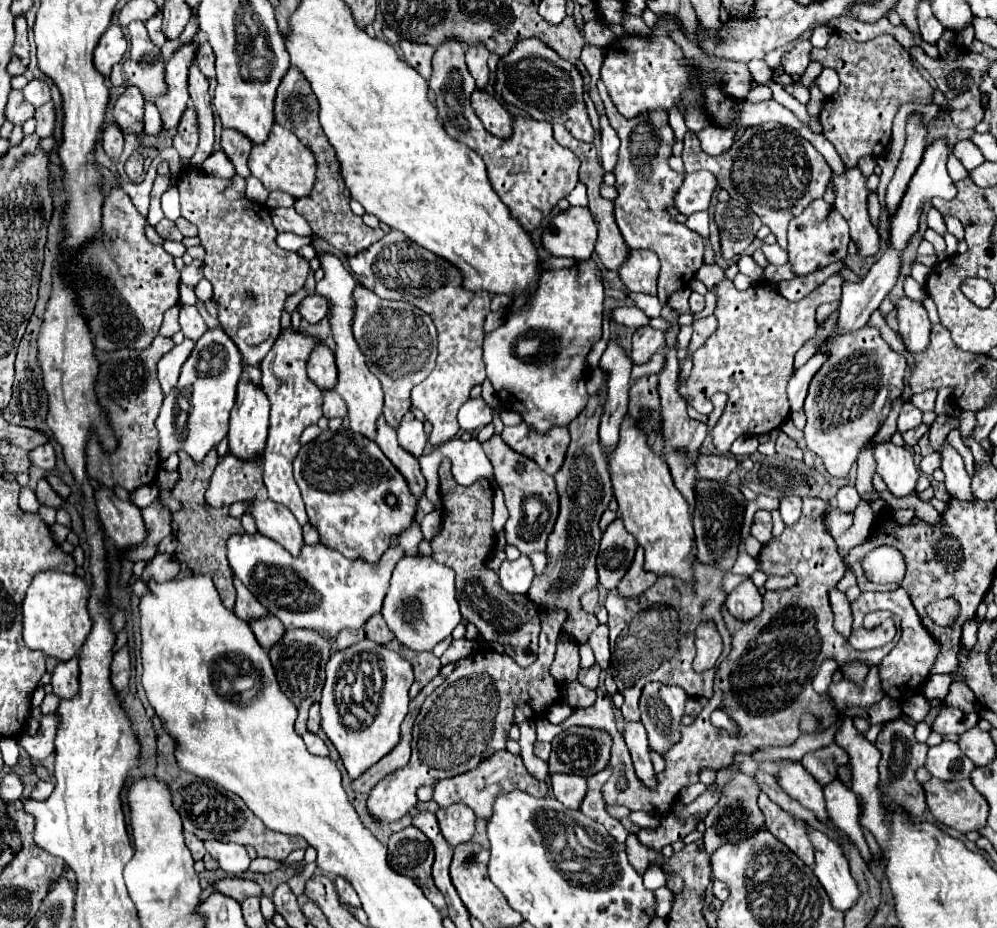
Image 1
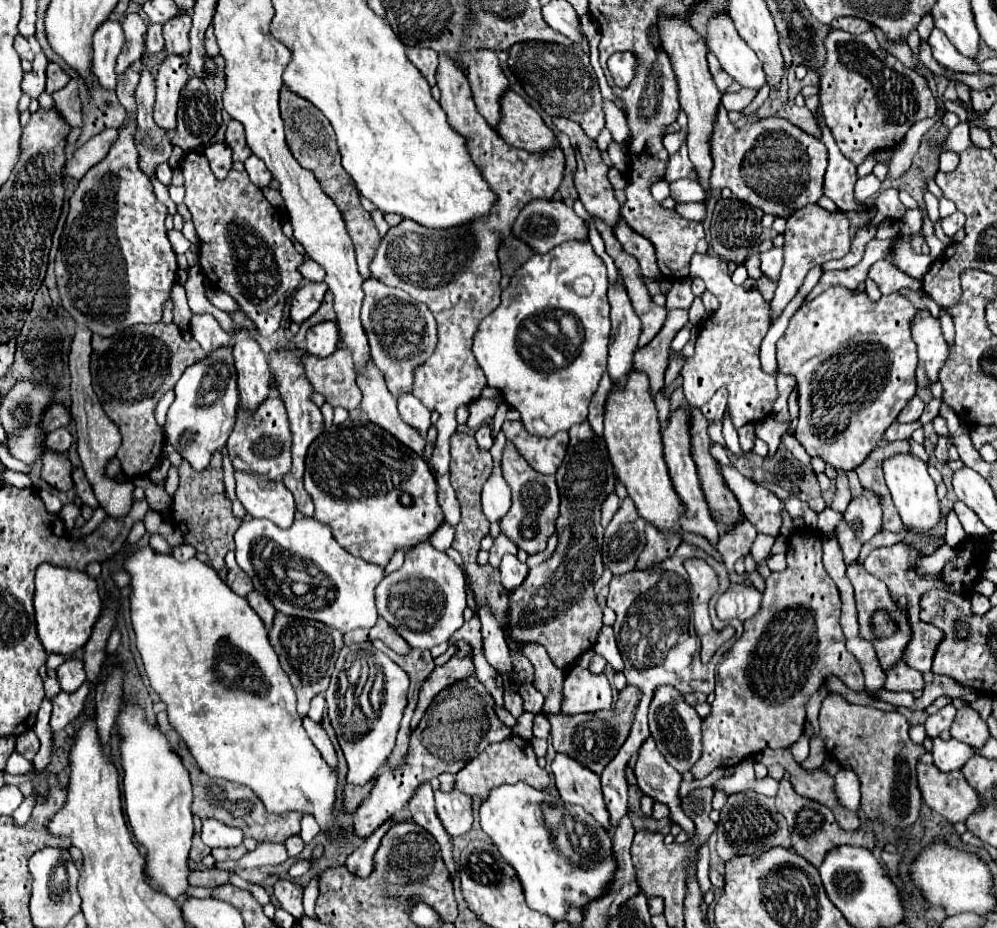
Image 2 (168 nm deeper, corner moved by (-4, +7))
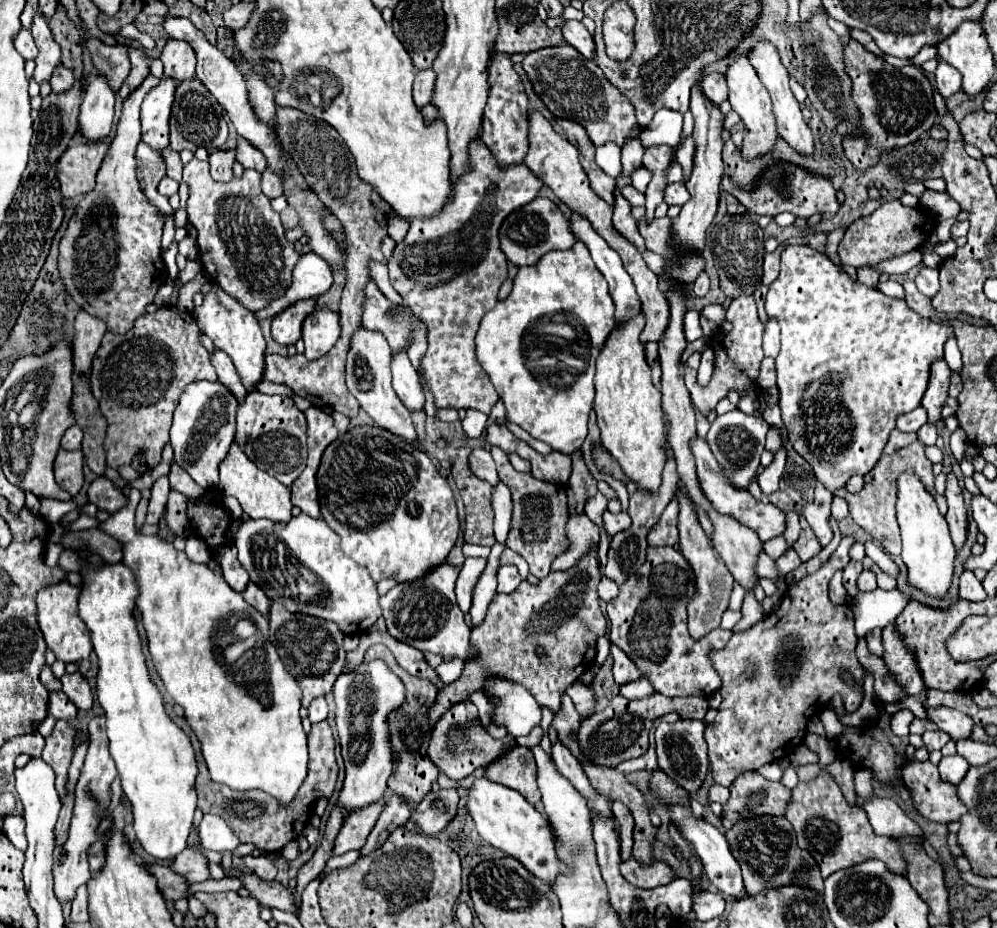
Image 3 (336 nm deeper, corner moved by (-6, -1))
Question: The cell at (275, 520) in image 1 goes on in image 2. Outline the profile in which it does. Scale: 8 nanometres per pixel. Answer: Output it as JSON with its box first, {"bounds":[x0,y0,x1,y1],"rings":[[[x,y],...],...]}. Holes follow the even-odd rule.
{"bounds":[237,473,295,529],"rings":[[[237,473],[237,499],[251,517],[265,517],[275,525],[287,529],[293,523],[295,499],[279,479]]]}

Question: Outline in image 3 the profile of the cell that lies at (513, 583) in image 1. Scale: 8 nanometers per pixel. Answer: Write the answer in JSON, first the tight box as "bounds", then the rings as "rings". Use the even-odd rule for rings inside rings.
{"bounds":[497,565,523,593],"rings":[[[503,565],[499,571],[497,571],[497,579],[499,579],[499,587],[497,587],[497,593],[513,593],[519,583],[523,581],[519,571],[515,569],[515,565]]]}

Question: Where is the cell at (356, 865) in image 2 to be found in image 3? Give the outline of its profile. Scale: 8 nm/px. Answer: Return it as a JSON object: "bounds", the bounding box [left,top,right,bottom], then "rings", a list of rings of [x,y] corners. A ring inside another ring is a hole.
{"bounds":[361,797,411,857],"rings":[[[391,797],[387,801],[385,813],[381,813],[381,817],[377,819],[373,831],[369,833],[369,839],[367,839],[365,847],[361,849],[361,857],[377,851],[379,845],[387,841],[389,833],[393,833],[397,827],[405,825],[409,817],[411,817],[411,811],[403,805],[403,801],[399,801],[399,797]]]}

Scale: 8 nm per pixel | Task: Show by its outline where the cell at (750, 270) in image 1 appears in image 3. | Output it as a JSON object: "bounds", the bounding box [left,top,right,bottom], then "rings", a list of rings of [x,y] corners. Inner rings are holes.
{"bounds":[765,245,953,493],"rings":[[[791,245],[781,251],[781,271],[769,285],[765,311],[781,325],[781,351],[775,367],[781,391],[779,407],[789,441],[813,467],[815,477],[833,493],[845,487],[853,475],[869,473],[879,461],[897,417],[921,405],[929,367],[943,355],[943,345],[953,329],[937,319],[921,317],[905,299],[887,297],[859,281],[853,283],[829,257],[805,245]]]}

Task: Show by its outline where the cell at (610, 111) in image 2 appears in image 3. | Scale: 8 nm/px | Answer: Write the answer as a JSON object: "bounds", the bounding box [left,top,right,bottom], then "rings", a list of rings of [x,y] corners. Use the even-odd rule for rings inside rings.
{"bounds":[621,137,645,175],"rings":[[[629,137],[621,145],[621,163],[623,163],[623,173],[631,175],[633,169],[641,167],[641,157],[645,153],[645,147],[639,137]]]}

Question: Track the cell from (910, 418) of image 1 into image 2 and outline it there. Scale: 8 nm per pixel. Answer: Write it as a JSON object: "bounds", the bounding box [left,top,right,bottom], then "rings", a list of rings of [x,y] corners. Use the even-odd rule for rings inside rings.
{"bounds":[897,395,925,423],"rings":[[[915,395],[915,397],[905,405],[905,409],[899,413],[897,421],[899,421],[899,423],[913,423],[913,421],[917,421],[917,419],[921,417],[921,413],[923,413],[923,407],[925,407],[925,403]]]}

